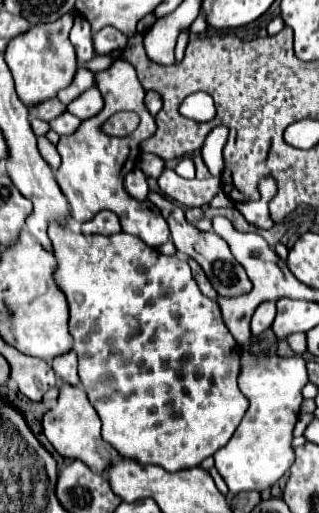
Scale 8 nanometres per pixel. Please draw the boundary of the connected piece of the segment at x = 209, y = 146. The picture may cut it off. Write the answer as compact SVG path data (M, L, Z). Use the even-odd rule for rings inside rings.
M218 126L218 128L214 128L214 130L208 134L208 138L206 138L204 146L202 146L204 164L206 164L206 168L210 170L210 174L216 176L216 178L220 178L222 172L224 172L222 148L224 148L224 144L226 144L226 138L228 138L228 128Z

